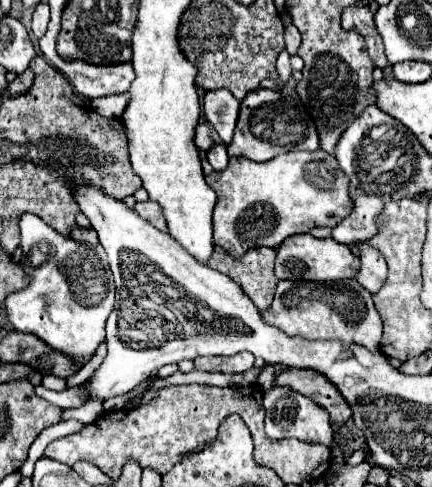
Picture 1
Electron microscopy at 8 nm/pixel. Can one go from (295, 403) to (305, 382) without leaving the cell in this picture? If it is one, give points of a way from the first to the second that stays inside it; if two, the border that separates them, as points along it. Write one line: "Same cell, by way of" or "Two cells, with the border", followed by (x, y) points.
Two cells, with the border (275, 387), (287, 386), (319, 404), (320, 408), (324, 408), (330, 415), (330, 425), (335, 429)

